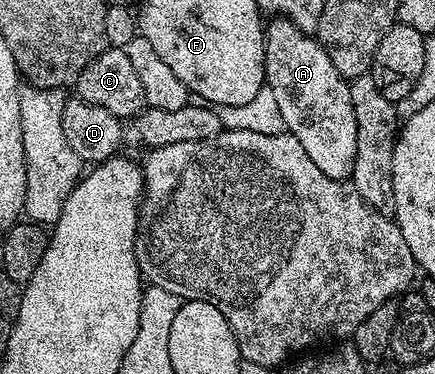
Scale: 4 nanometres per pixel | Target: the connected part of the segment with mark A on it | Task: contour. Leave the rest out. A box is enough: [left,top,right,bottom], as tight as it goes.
[265,17,357,180]

